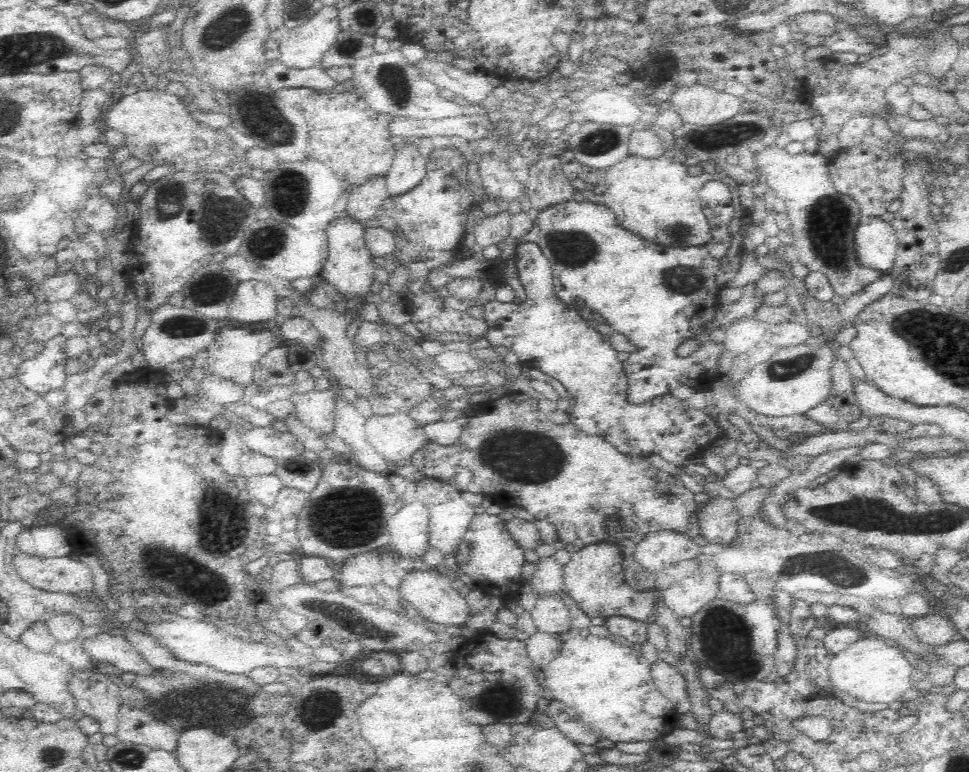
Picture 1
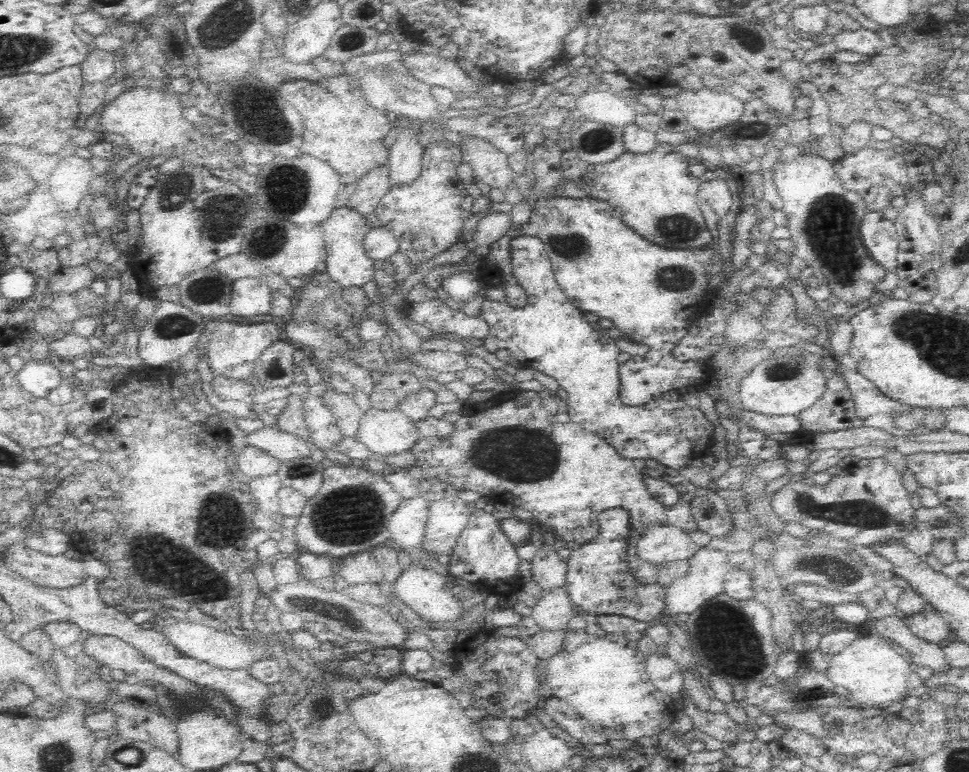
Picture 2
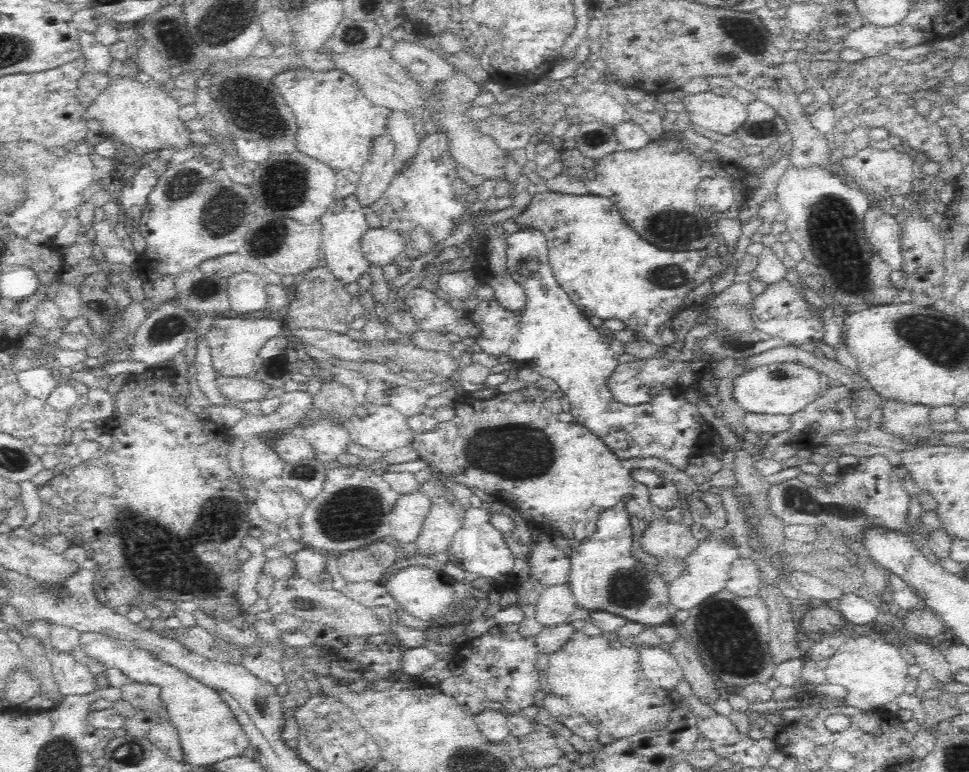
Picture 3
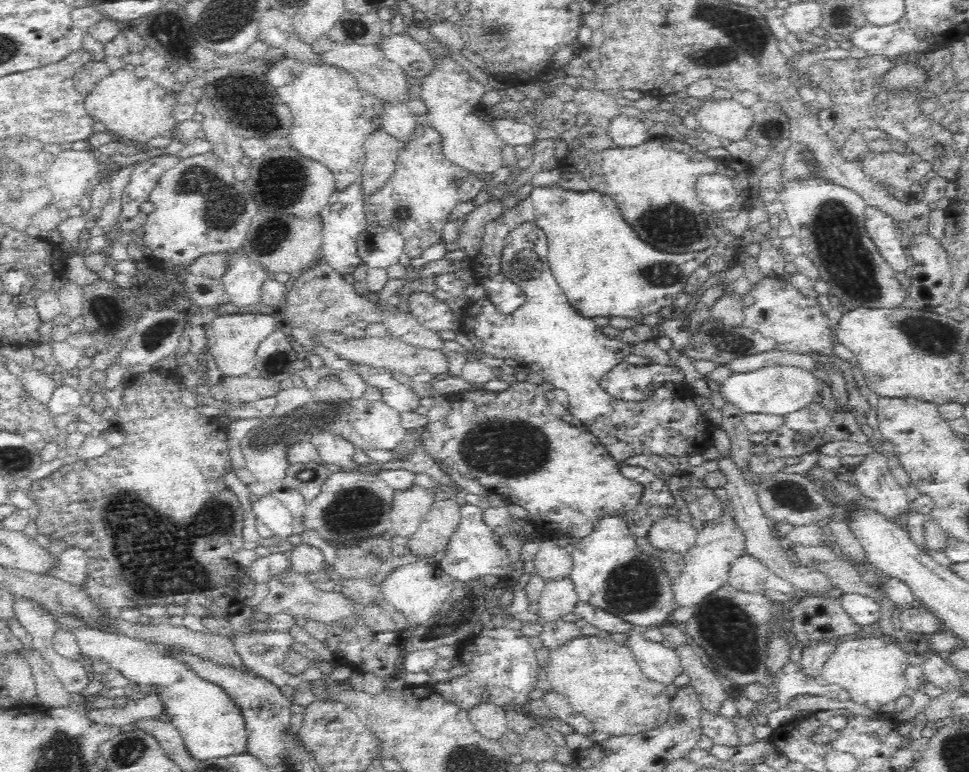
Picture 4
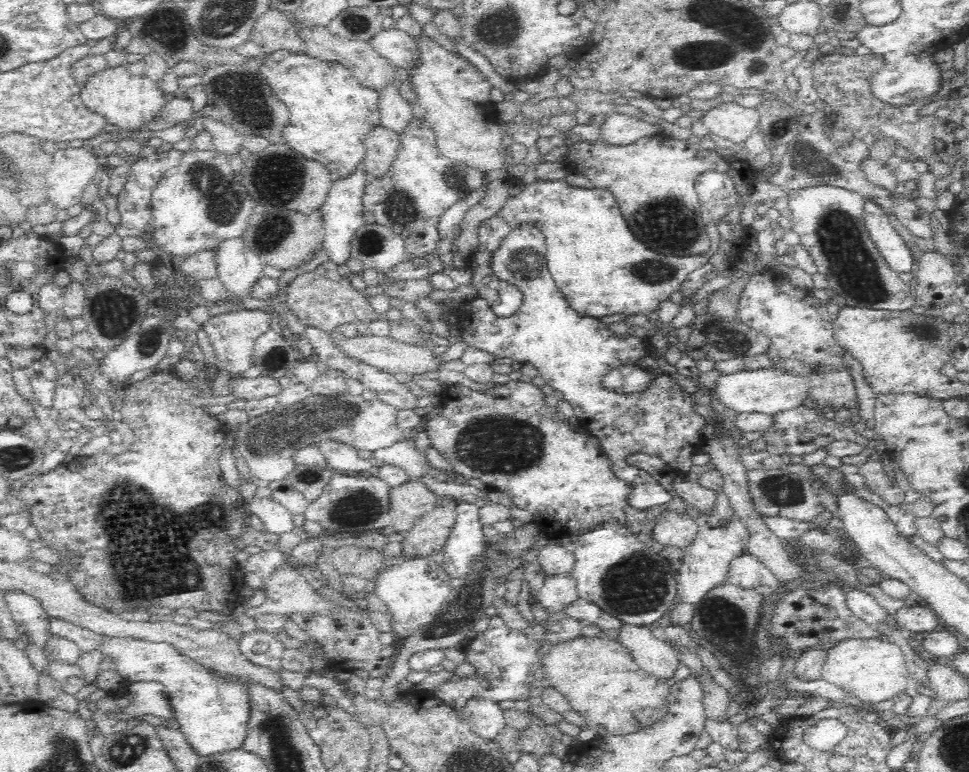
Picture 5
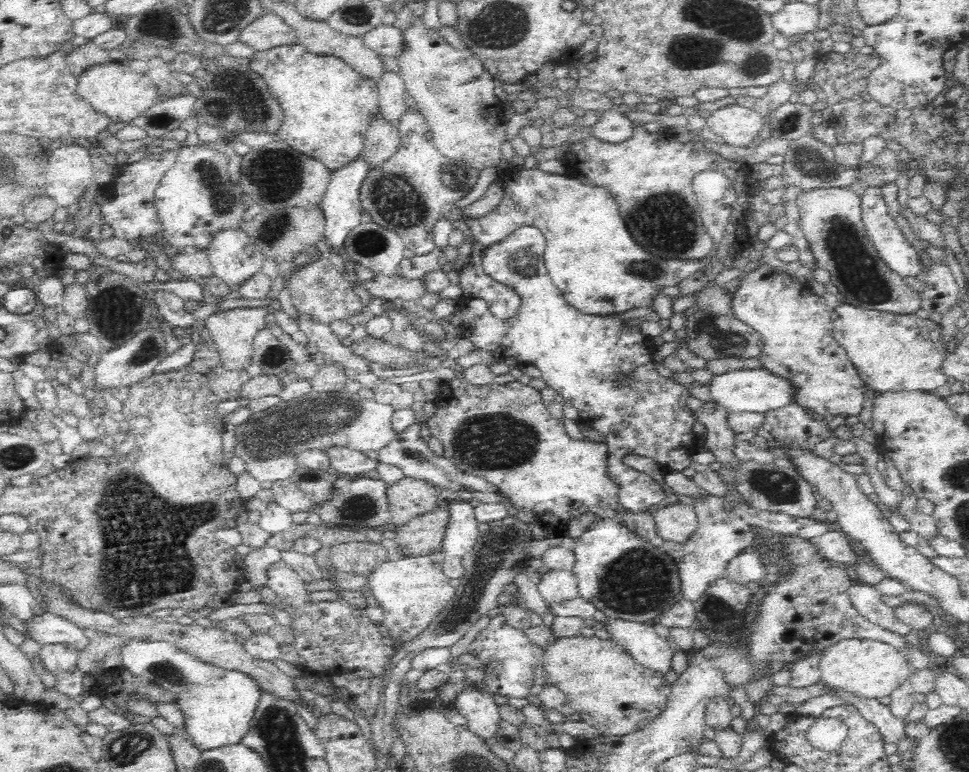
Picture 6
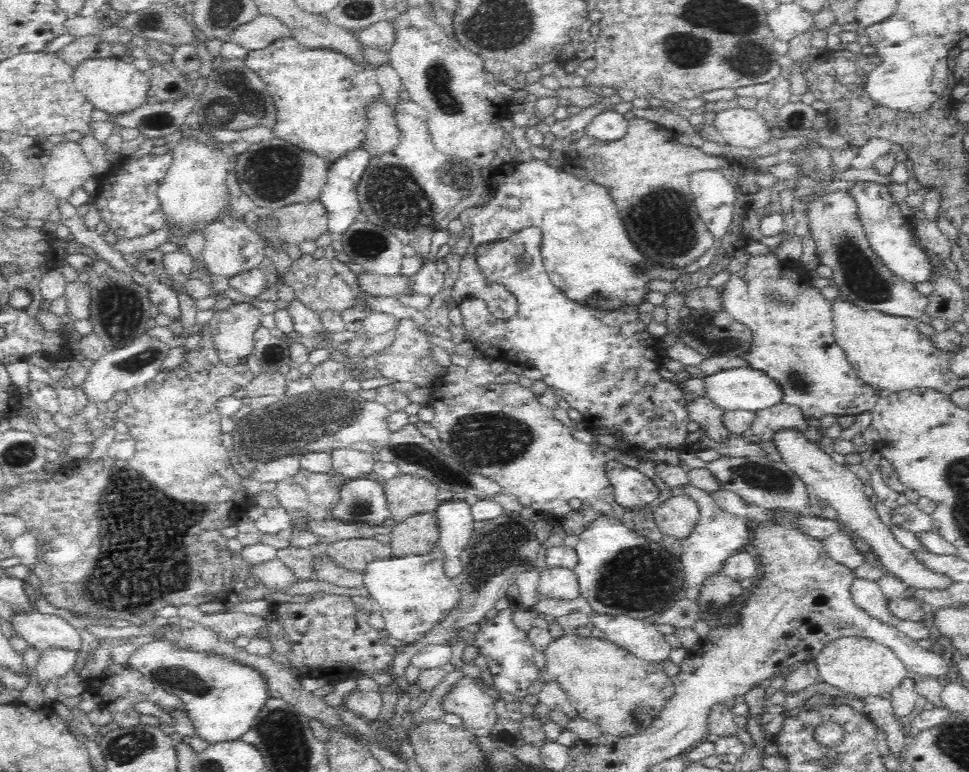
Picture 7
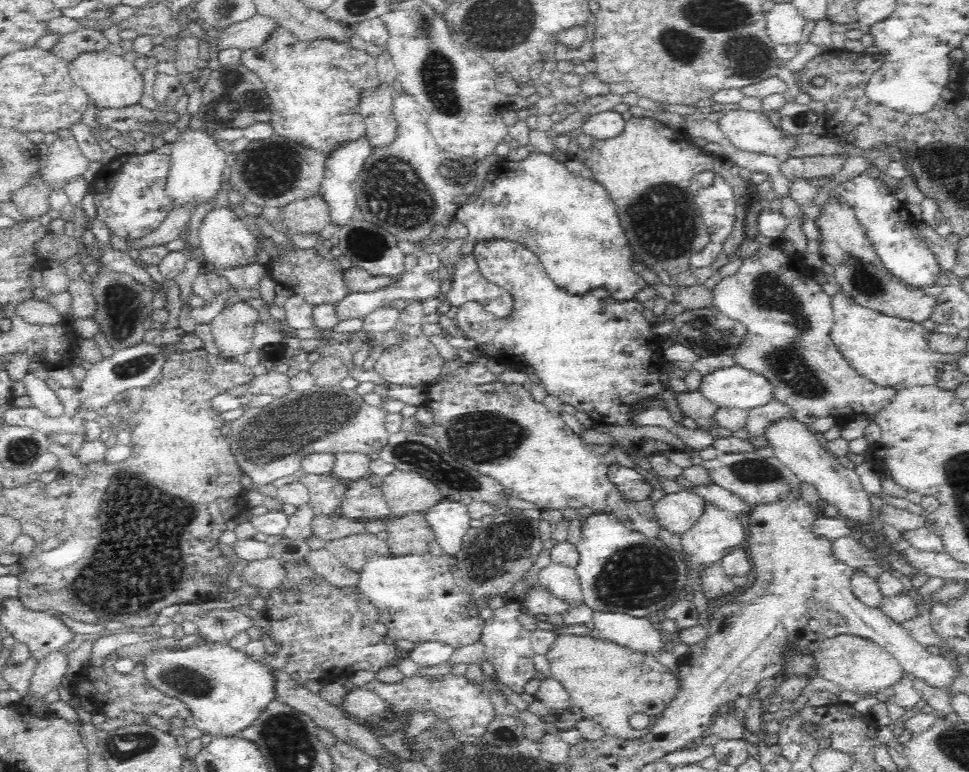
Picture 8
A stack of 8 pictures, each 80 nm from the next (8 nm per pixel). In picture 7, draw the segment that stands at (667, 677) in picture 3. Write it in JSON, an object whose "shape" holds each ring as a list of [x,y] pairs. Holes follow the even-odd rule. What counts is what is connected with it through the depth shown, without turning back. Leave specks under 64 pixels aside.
{"shape":[[[598,613],[590,617],[589,622],[601,630],[602,634],[606,634],[606,640],[656,666],[662,666],[673,649],[658,631],[656,624],[649,624],[646,620]]]}

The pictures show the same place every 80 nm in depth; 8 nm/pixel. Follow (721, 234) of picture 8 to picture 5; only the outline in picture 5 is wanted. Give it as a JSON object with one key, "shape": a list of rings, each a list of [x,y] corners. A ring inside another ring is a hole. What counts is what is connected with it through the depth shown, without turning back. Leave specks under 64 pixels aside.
{"shape":[[[704,172],[695,181],[701,213],[709,219],[705,223],[706,235],[711,238],[711,247],[702,254],[662,254],[642,244],[622,218],[614,196],[606,189],[571,186],[562,179],[536,180],[522,186],[517,196],[510,196],[497,216],[480,226],[478,250],[467,264],[472,272],[469,284],[476,288],[480,300],[490,303],[496,315],[512,316],[523,303],[523,294],[516,285],[494,275],[492,256],[515,226],[532,223],[546,235],[547,267],[569,306],[578,314],[598,319],[610,314],[647,316],[658,310],[662,302],[670,300],[686,276],[706,264],[718,250],[719,232],[715,222],[729,214],[738,201],[736,181],[726,173]]]}

